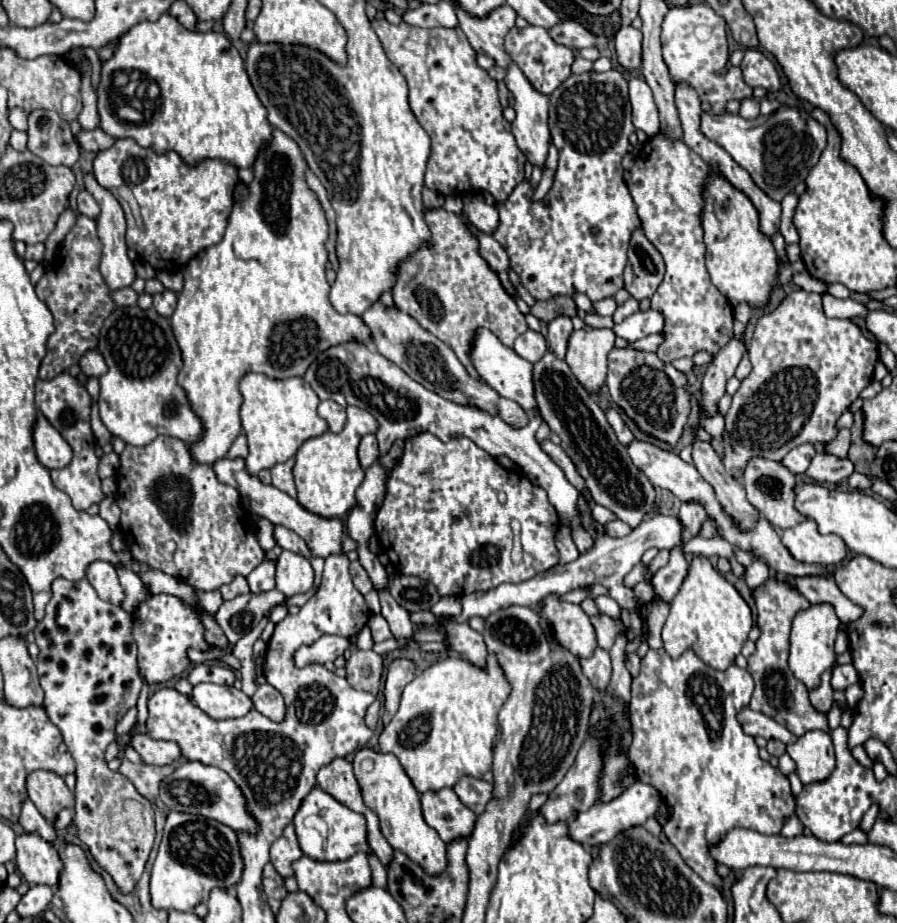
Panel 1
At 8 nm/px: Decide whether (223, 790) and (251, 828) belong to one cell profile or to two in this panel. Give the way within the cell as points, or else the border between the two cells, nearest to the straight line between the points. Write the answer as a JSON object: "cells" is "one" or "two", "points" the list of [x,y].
{"cells":"one","points":[[237,808]]}

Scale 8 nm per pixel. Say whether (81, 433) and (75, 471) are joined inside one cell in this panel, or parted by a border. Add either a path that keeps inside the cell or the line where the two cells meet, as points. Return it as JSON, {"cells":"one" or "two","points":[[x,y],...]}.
{"cells":"one","points":[[77,452]]}

